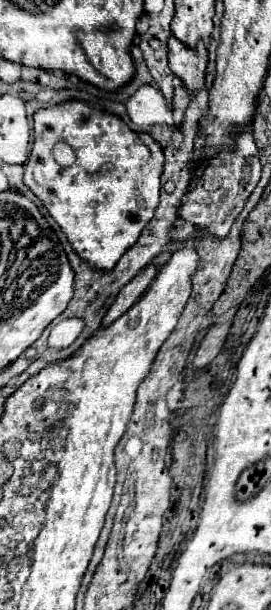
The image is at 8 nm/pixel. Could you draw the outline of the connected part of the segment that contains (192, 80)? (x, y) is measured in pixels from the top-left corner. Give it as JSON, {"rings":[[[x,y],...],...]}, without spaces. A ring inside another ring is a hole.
{"rings":[[[172,37],[168,41],[168,61],[172,73],[182,79],[184,87],[190,93],[196,93],[200,91],[200,87],[204,87],[204,75],[208,65],[208,53],[204,43],[190,49],[184,43],[180,43],[176,37]]]}

